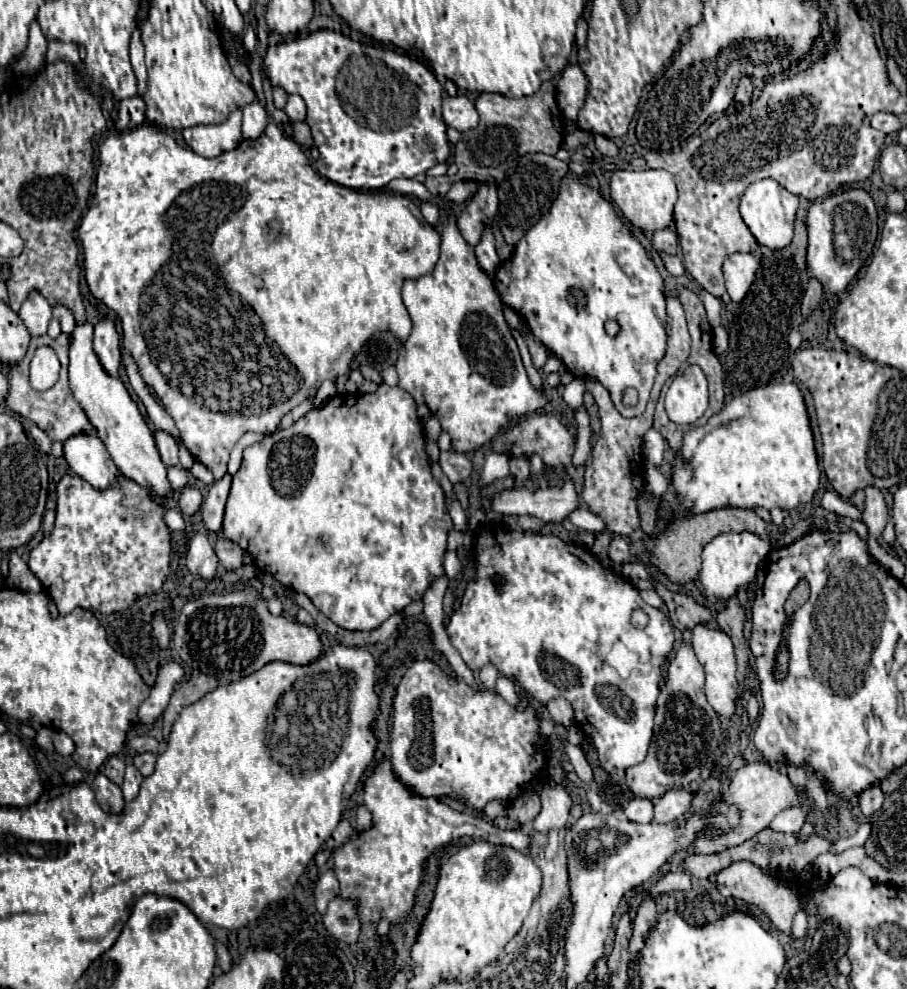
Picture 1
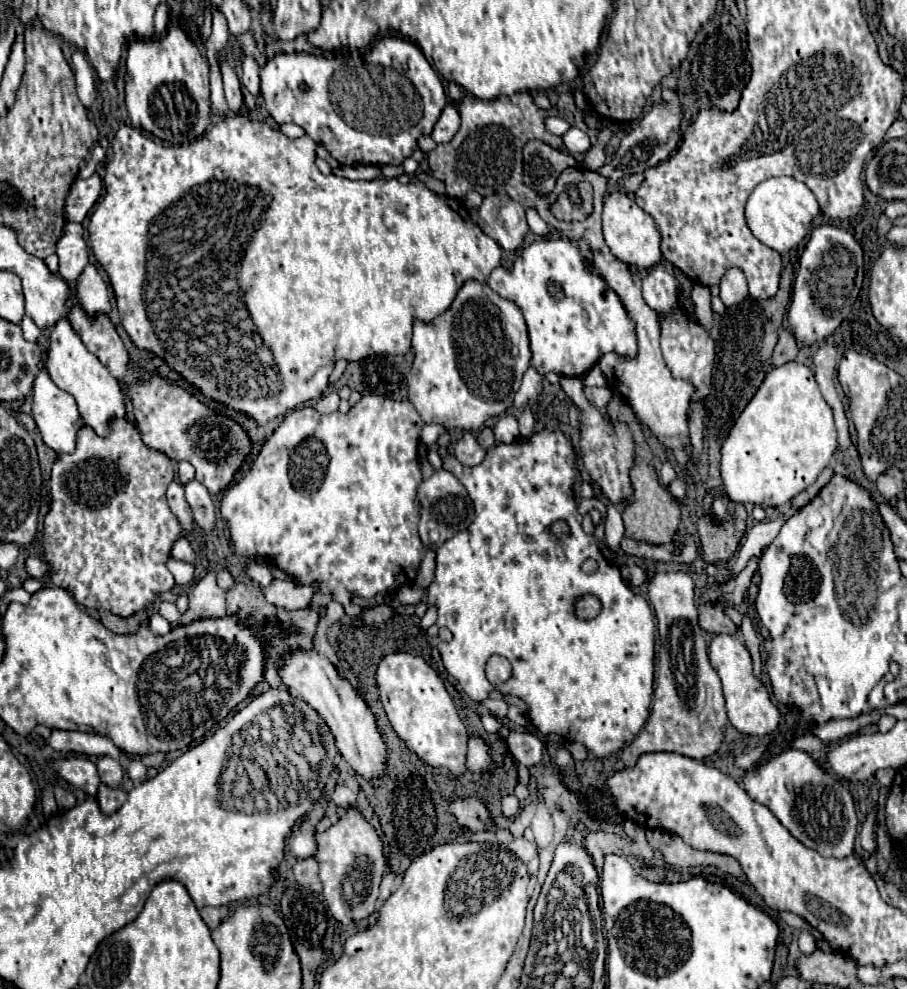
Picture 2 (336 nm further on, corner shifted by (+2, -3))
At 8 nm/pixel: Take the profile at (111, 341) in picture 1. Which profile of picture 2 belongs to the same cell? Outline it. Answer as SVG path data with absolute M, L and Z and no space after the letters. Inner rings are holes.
M88 263L84 267L84 271L78 277L76 283L76 293L78 299L82 303L82 307L90 313L90 315L98 315L98 313L110 313L110 295L108 295L108 285L104 283L104 279L100 277L98 269Z

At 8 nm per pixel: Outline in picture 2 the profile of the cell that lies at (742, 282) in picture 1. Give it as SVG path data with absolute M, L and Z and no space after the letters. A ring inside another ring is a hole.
M728 269L720 281L720 299L726 307L742 303L748 297L748 285L740 269Z

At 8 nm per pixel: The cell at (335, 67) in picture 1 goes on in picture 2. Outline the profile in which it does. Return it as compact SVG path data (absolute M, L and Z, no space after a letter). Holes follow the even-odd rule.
M400 37L378 39L364 57L364 67L372 79L368 85L334 85L334 59L308 53L274 55L260 71L266 109L278 125L300 125L308 137L322 143L340 165L402 165L402 161L418 149L418 137L432 133L446 105L442 81L422 55L420 47Z

